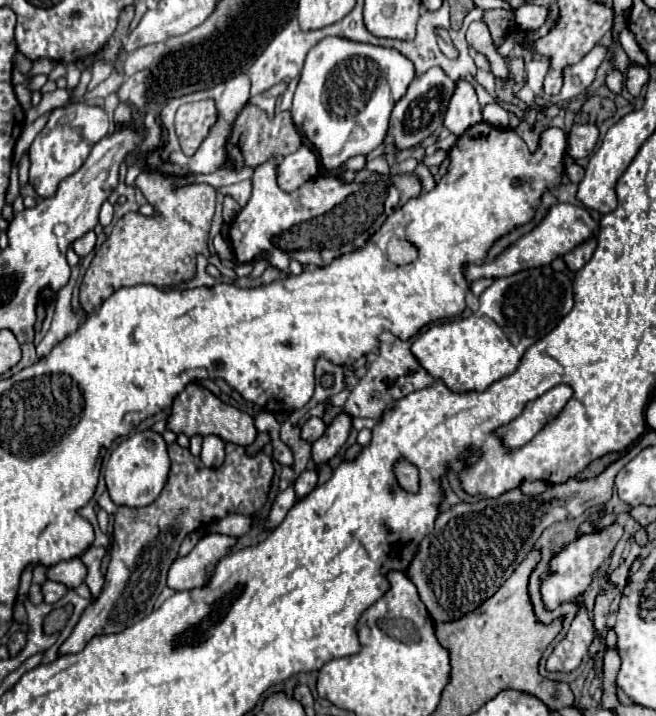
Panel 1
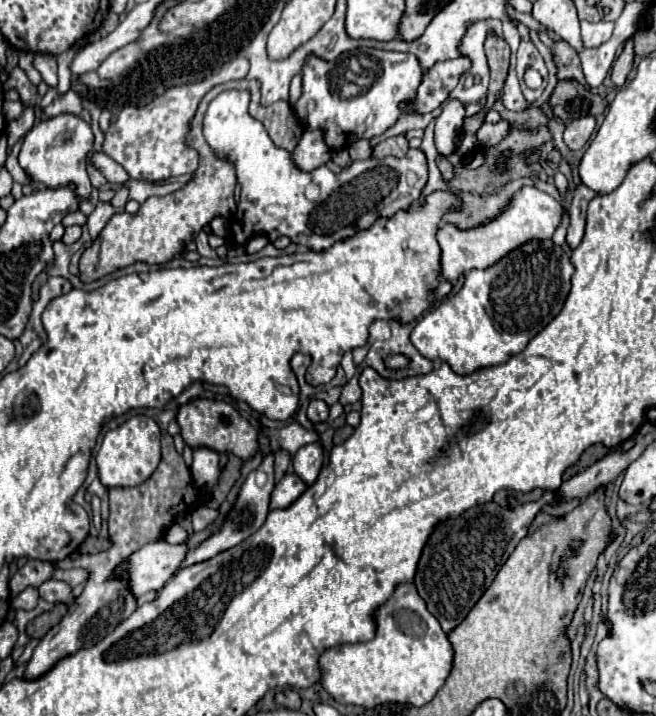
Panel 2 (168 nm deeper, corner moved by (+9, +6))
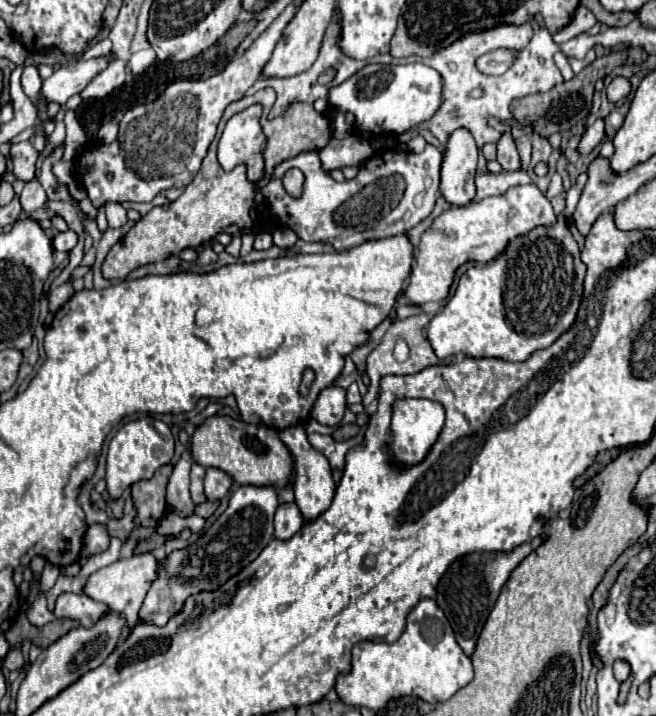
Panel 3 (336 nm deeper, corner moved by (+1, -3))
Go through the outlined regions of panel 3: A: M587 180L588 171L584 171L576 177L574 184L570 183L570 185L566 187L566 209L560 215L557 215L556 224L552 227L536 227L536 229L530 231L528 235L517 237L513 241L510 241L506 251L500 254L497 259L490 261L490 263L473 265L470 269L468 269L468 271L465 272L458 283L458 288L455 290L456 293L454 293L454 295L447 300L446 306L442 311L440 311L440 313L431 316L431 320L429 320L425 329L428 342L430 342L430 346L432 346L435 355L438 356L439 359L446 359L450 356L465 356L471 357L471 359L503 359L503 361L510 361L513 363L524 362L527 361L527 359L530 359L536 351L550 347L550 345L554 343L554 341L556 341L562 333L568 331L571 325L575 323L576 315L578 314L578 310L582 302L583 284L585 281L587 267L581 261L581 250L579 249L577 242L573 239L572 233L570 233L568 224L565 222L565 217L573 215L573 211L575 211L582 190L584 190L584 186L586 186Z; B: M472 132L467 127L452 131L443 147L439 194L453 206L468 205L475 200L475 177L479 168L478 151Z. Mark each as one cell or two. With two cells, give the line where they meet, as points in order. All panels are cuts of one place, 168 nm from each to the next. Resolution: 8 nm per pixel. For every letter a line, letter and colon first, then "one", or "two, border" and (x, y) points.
A: one
B: one

